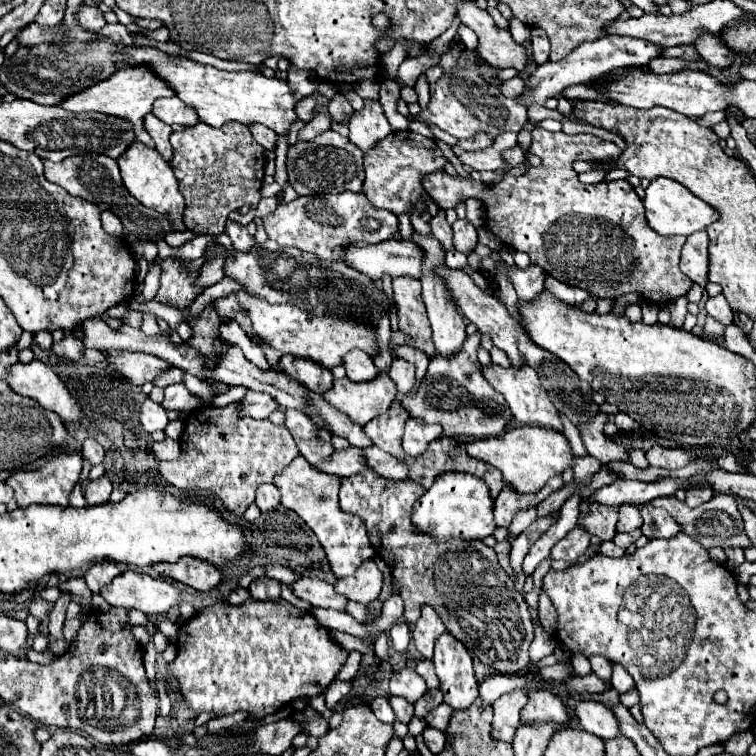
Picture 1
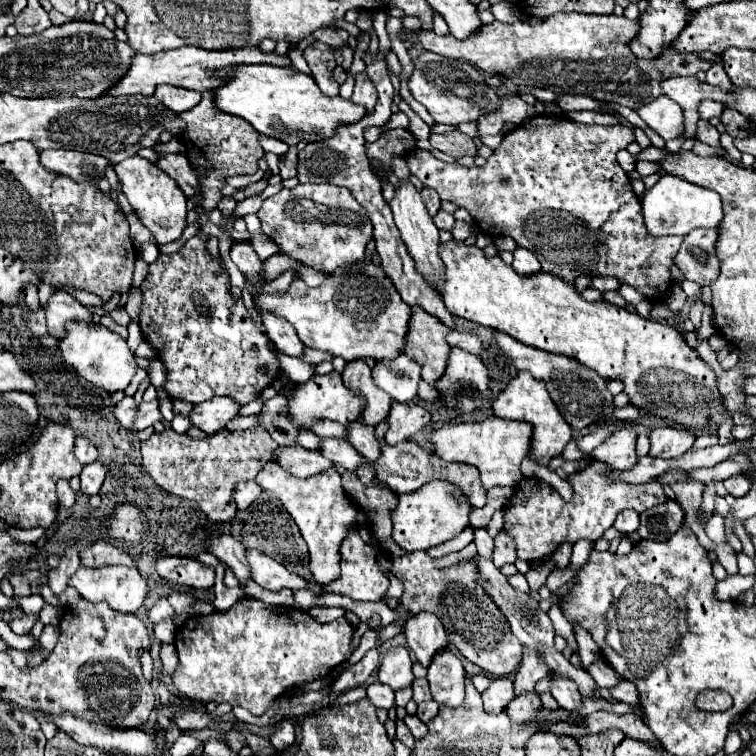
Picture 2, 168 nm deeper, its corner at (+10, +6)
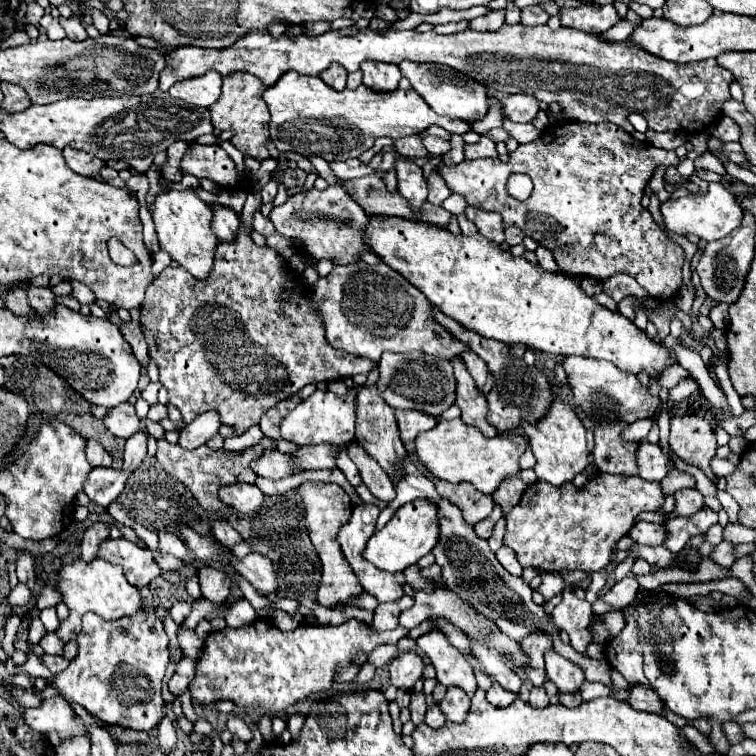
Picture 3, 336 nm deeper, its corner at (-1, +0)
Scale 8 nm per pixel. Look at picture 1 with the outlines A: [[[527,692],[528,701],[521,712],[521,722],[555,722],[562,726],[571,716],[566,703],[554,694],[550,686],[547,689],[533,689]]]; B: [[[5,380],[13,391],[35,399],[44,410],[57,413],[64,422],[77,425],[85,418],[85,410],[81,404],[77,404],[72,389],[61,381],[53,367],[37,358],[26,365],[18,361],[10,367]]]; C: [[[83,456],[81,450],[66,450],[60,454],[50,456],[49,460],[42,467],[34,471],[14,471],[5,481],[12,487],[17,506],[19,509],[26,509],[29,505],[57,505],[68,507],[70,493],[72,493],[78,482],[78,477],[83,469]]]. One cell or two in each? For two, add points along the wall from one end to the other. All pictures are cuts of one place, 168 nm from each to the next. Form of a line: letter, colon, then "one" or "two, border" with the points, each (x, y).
A: one
B: one
C: one

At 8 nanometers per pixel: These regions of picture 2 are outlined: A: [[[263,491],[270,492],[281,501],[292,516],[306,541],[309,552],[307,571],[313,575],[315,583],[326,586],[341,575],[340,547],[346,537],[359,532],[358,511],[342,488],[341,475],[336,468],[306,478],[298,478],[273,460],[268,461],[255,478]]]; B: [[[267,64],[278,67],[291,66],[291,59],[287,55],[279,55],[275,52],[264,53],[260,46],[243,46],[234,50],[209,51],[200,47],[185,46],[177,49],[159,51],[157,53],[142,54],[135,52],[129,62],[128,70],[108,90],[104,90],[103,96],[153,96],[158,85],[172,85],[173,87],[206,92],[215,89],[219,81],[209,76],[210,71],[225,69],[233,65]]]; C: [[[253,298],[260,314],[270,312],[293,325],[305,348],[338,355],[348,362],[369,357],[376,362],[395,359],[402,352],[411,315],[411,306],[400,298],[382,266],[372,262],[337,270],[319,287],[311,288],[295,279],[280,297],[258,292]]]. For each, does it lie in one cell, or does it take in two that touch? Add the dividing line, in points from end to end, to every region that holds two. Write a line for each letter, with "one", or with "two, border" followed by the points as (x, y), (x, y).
A: one
B: one
C: one

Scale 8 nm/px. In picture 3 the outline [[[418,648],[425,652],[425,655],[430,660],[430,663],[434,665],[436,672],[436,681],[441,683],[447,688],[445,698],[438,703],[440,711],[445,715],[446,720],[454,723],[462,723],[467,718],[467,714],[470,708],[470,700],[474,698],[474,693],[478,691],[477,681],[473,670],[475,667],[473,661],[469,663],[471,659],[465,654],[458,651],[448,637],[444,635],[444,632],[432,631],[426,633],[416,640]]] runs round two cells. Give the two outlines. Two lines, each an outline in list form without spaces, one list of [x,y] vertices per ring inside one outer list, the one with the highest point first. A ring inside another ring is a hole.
[[[432,631],[426,633],[416,640],[418,648],[425,652],[425,655],[434,665],[436,681],[445,687],[459,687],[466,691],[470,699],[474,698],[474,693],[478,691],[477,681],[473,670],[473,661],[465,654],[458,651],[444,632]]]
[[[450,687],[447,688],[445,698],[438,703],[438,707],[446,720],[462,723],[467,718],[470,700],[466,691],[460,690],[459,687]]]

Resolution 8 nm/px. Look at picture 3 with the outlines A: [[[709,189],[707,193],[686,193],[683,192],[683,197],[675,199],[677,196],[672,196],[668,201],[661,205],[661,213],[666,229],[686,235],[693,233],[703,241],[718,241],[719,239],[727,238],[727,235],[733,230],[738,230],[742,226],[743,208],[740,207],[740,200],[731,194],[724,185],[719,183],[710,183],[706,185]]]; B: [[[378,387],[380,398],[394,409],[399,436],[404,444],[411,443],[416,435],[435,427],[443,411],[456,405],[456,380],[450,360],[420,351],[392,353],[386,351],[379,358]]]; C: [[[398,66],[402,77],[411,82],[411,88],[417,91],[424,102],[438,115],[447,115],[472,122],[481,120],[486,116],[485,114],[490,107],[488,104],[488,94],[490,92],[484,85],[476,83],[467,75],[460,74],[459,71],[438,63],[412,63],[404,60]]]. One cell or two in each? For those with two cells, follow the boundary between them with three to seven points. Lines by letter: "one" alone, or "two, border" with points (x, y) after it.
A: one
B: two, border (394, 410), (420, 410), (436, 420)
C: one

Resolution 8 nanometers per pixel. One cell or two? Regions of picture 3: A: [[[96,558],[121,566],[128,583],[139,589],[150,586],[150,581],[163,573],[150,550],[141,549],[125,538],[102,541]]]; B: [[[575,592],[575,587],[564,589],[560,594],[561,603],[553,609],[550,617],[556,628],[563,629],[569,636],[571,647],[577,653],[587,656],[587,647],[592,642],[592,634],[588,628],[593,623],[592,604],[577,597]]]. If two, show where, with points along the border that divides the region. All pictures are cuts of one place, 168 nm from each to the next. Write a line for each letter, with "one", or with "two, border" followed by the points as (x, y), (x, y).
A: one
B: one

